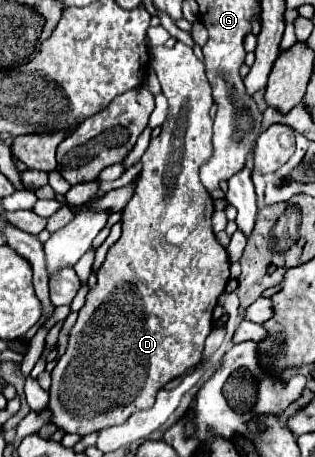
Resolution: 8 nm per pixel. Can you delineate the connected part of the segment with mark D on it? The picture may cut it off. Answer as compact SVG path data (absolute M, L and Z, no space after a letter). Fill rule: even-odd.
M176 40L176 44L172 48L164 45L152 47L149 45L149 61L148 67L154 68L154 72L158 74L158 80L162 84L162 92L168 98L168 118L162 124L162 132L156 138L156 142L150 142L148 150L142 156L142 172L140 172L140 180L136 184L136 192L132 196L132 200L128 202L128 206L122 212L122 236L118 242L114 242L106 254L106 262L102 264L102 268L98 270L98 282L96 286L88 292L86 296L86 304L82 306L82 310L78 312L78 320L74 324L74 328L70 330L70 342L66 352L60 356L56 368L52 370L52 386L50 386L50 402L48 408L52 412L52 424L56 424L58 428L64 428L68 434L76 432L80 436L86 436L90 432L96 430L104 430L110 426L116 426L120 422L124 422L128 416L132 416L138 410L146 410L152 406L156 392L160 388L164 388L166 382L170 382L172 378L182 376L188 368L192 368L200 358L202 358L202 350L204 350L204 340L212 330L212 310L218 302L218 296L226 290L226 284L230 280L230 258L224 246L220 246L216 242L216 236L212 232L212 214L214 214L214 202L212 196L208 194L208 190L200 184L200 166L206 164L212 158L212 118L210 118L210 108L212 108L212 86L206 78L204 66L202 62L196 58L194 50L190 46L186 46L184 42Z

